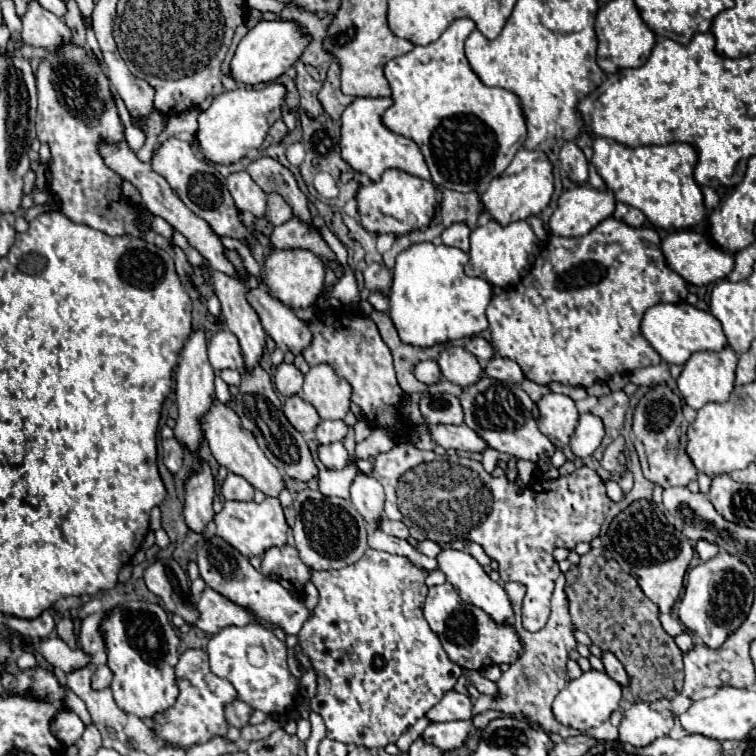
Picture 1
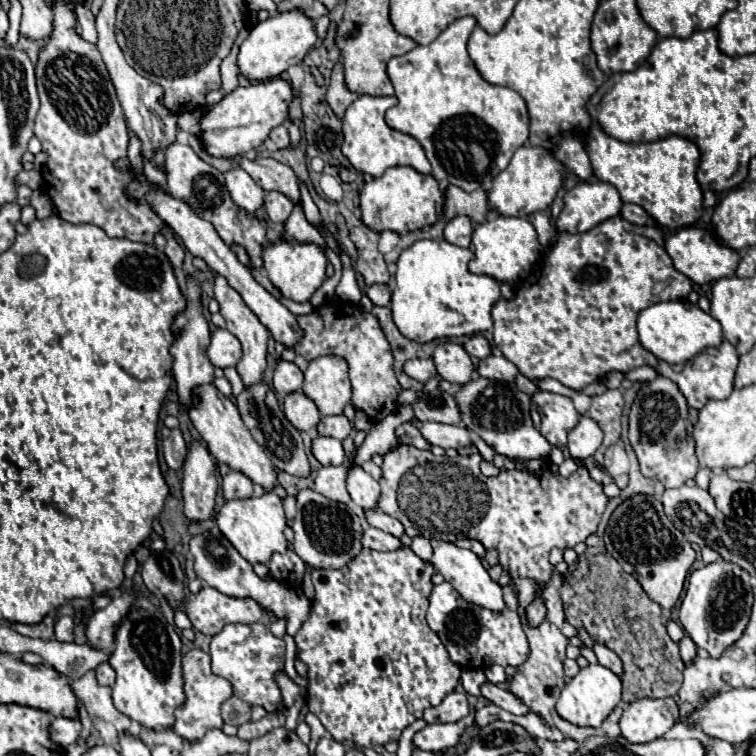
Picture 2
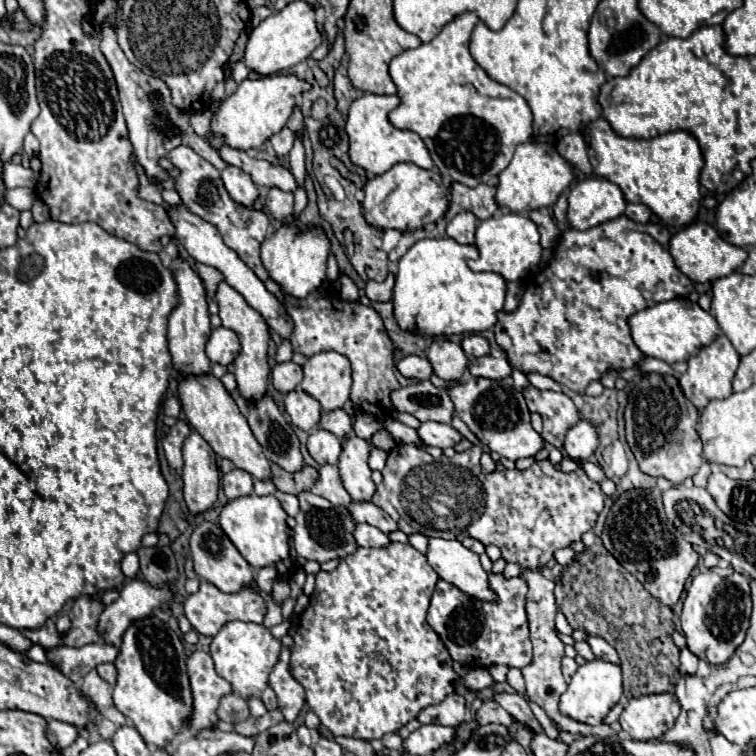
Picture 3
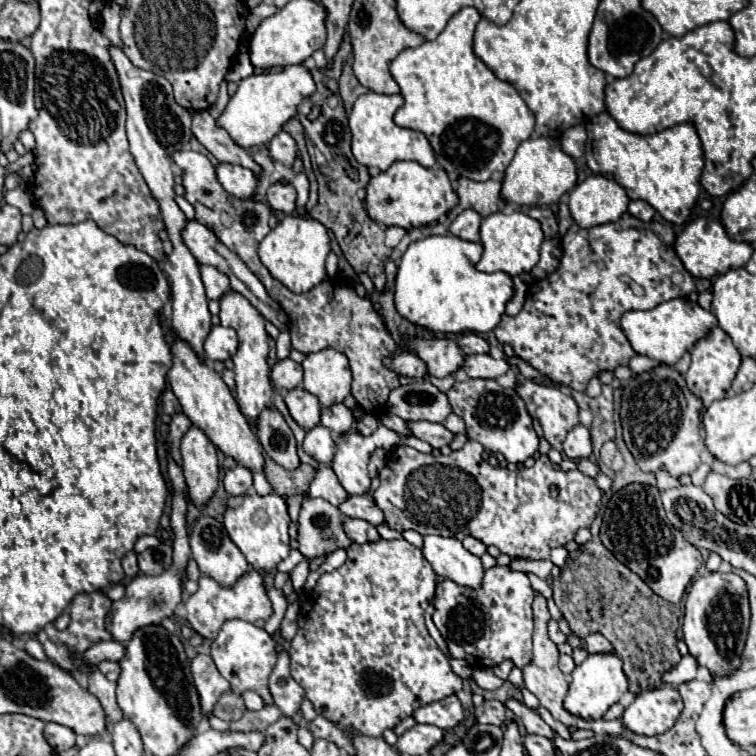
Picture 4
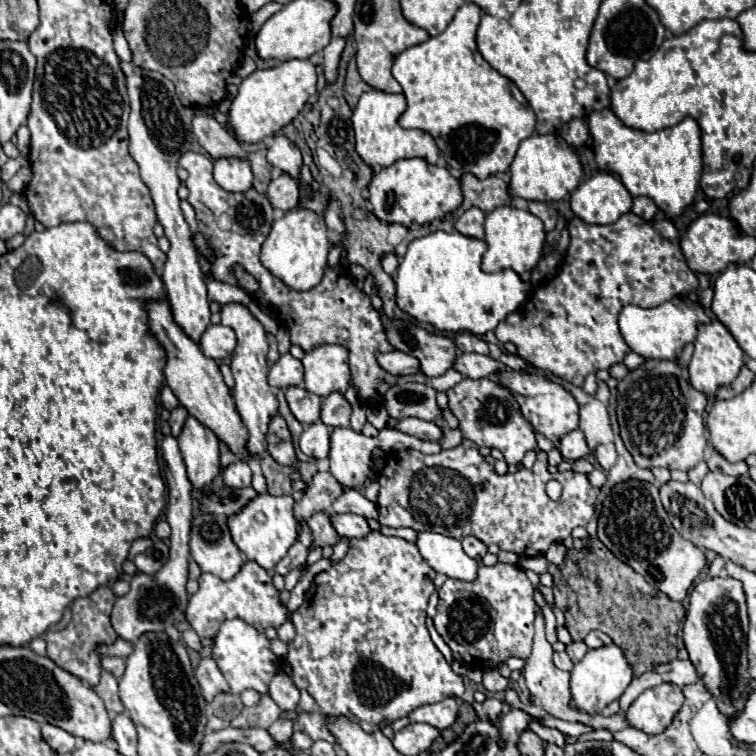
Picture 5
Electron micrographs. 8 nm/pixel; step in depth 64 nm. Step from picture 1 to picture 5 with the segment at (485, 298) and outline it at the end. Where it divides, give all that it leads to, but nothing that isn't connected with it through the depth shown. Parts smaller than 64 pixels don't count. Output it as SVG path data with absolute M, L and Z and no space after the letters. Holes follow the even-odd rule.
M434 232L424 238L416 238L410 242L406 256L402 258L398 272L394 276L396 282L396 304L402 312L410 314L422 324L430 324L442 332L472 332L472 334L486 334L498 326L510 312L516 312L530 296L532 284L524 284L520 276L512 270L500 270L486 274L480 270L482 254L486 252L484 240L468 238L460 232Z

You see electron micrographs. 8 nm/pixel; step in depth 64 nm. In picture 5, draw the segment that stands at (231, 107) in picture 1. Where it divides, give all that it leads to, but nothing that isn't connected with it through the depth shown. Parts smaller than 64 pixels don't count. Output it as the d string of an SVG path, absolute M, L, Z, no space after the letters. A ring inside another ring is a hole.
M286 60L276 68L256 70L242 80L228 110L228 126L242 142L262 142L290 124L312 96L316 96L316 68L310 60Z

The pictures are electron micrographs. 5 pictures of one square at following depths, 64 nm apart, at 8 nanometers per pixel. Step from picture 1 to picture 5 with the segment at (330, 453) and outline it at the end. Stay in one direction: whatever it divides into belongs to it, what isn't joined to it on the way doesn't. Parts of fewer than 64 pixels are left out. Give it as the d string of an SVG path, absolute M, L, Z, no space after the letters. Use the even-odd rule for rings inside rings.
M316 422L304 428L302 438L300 438L300 450L306 456L312 456L316 460L328 458L328 448L330 448L330 428L328 426L324 426L322 422Z

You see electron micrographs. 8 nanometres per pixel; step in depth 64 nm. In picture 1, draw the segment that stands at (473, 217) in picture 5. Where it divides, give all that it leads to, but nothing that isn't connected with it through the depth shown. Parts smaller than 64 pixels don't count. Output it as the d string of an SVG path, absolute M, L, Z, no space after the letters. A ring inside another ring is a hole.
M456 222L442 232L442 242L446 246L454 246L454 248L460 248L462 252L468 252L468 246L470 246L468 236L470 236L470 228L462 222Z

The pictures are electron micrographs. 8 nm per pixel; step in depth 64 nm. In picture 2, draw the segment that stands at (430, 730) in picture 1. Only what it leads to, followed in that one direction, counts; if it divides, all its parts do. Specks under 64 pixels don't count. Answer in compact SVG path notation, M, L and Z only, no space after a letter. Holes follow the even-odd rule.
M470 713L456 724L428 724L414 736L414 744L422 750L440 752L458 744L462 732L474 724L474 714Z

